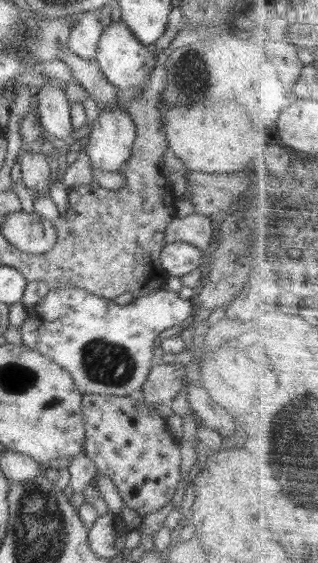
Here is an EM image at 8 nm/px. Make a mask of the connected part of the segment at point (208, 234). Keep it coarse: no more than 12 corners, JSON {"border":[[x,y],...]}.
{"border":[[208,215],[174,216],[165,242],[188,242],[206,255],[214,238]]}

